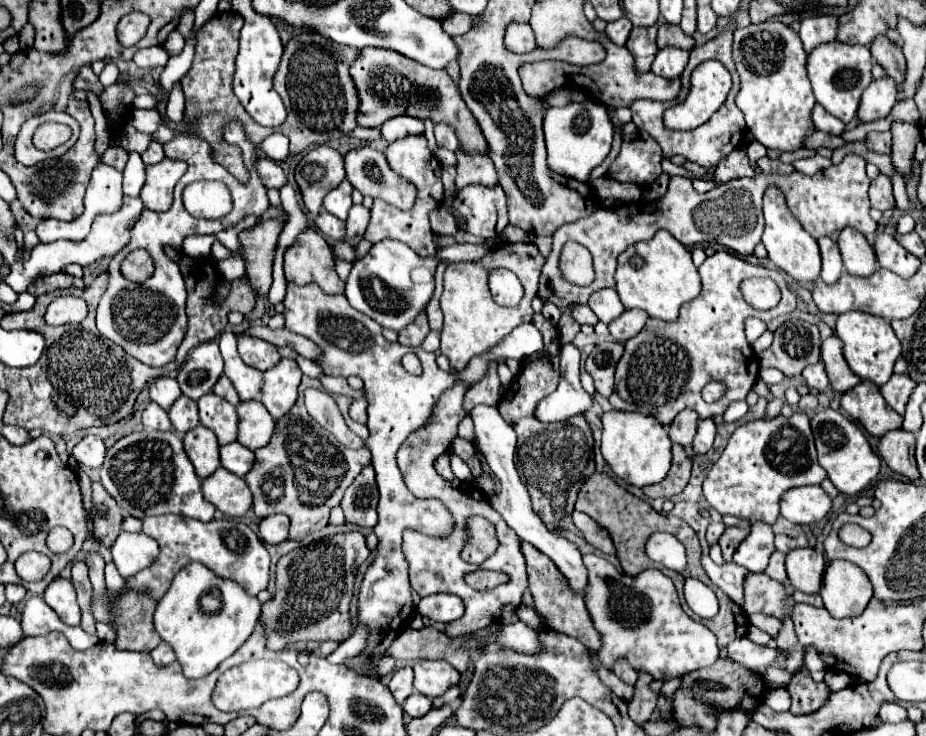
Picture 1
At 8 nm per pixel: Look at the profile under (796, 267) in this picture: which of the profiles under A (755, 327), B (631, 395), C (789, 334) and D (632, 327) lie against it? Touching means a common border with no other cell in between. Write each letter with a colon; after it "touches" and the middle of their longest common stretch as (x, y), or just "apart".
A: apart
B: touches (781, 271)
C: apart
D: apart

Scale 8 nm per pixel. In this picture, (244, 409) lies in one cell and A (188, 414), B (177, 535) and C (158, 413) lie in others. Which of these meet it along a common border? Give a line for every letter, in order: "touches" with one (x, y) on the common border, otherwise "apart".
A: apart
B: apart
C: apart

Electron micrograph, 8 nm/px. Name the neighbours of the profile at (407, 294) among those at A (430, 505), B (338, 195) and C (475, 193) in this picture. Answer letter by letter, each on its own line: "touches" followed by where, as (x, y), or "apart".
A: touches (362, 312)
B: apart
C: touches (489, 238)

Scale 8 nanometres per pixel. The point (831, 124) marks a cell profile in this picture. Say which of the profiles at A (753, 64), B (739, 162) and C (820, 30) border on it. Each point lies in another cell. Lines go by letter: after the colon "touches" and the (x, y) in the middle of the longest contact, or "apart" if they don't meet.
A: touches (811, 117)
B: apart
C: apart

